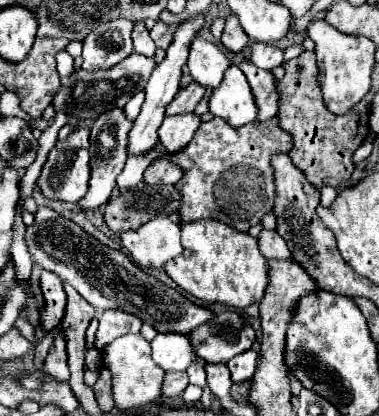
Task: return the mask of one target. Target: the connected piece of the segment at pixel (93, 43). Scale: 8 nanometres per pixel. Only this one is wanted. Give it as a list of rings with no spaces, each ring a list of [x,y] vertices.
[[[112,20],[104,26],[98,26],[88,34],[86,40],[82,40],[82,68],[88,72],[108,70],[116,64],[120,64],[124,58],[128,58],[132,48],[132,30],[134,22],[128,20]]]

